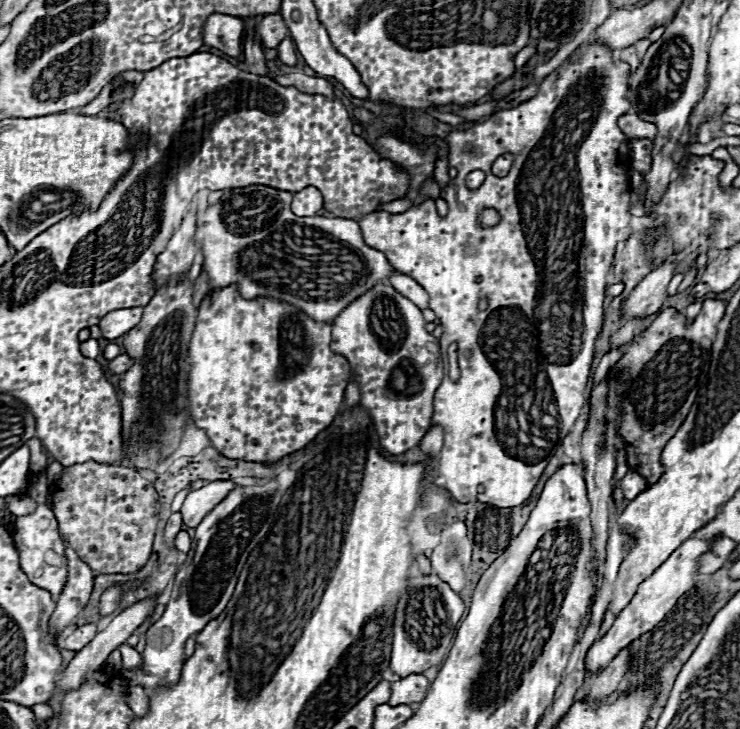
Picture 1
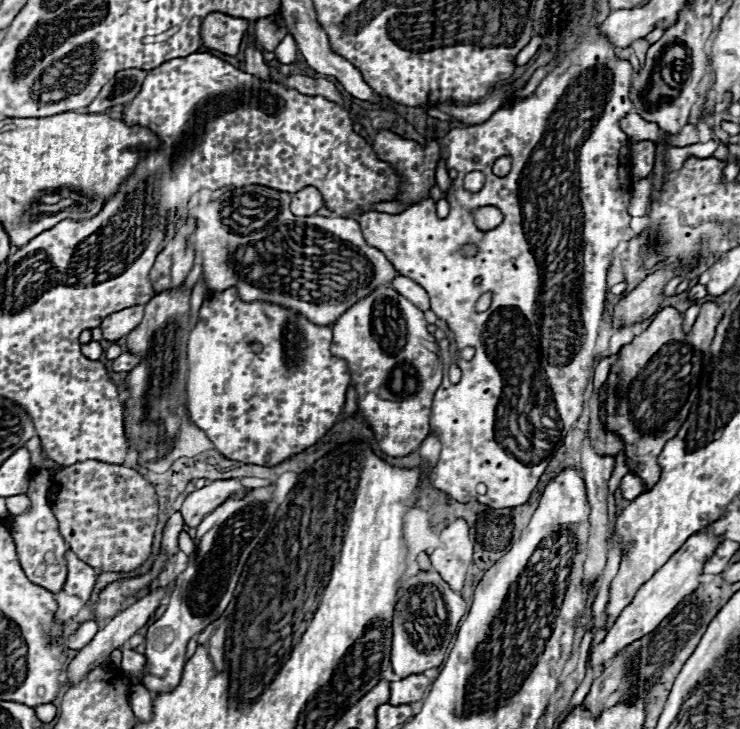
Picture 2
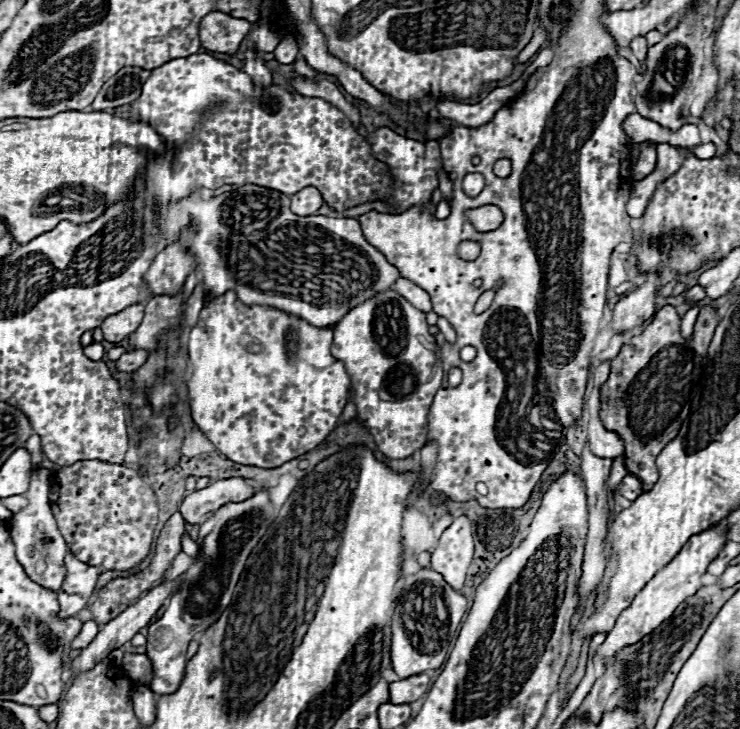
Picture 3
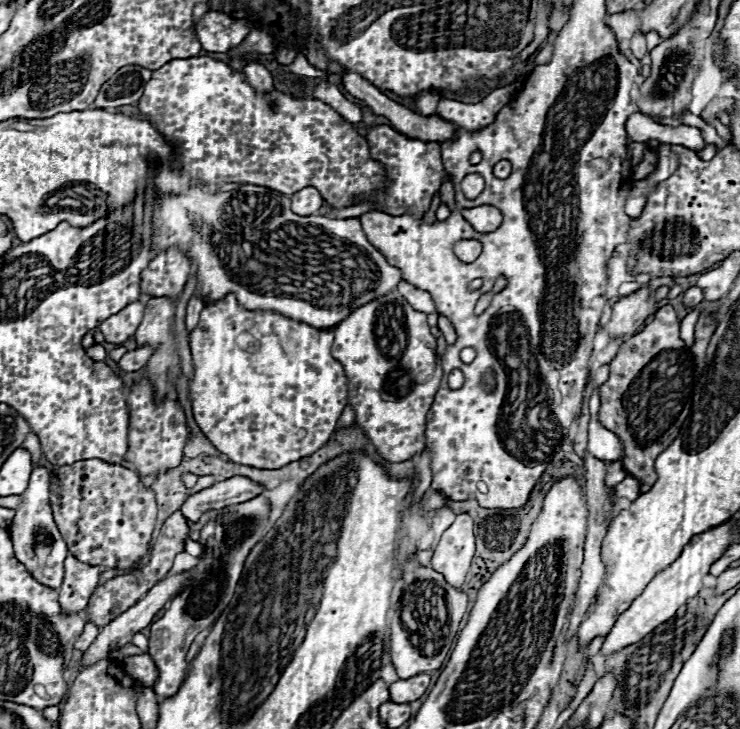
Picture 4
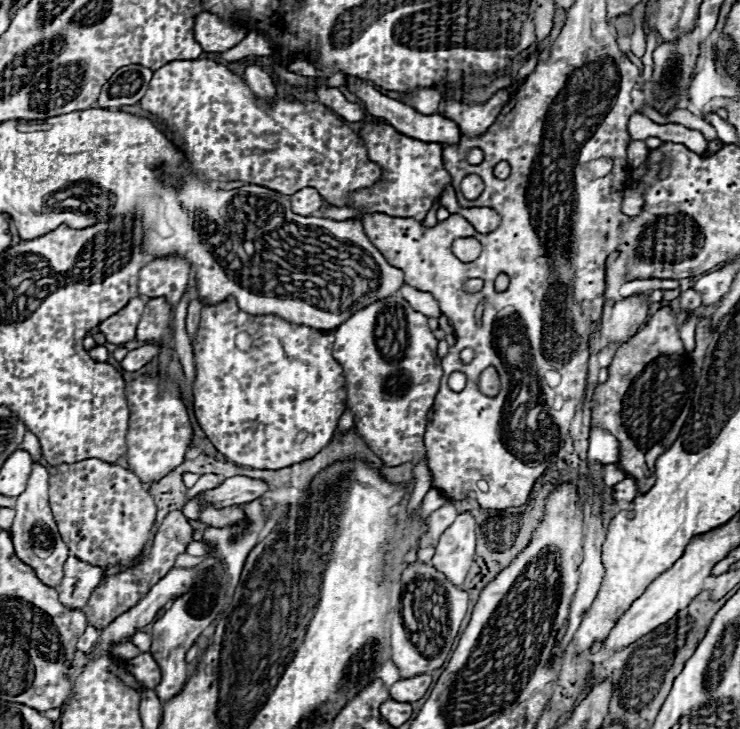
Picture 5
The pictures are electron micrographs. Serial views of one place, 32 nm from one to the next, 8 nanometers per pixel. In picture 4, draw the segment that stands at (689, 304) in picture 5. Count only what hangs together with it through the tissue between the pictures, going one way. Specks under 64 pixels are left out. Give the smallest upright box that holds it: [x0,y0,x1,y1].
[682,286,702,308]

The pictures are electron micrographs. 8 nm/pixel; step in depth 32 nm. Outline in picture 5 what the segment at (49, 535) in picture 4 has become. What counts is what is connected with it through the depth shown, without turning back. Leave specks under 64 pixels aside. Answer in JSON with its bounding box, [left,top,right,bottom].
[12,462,68,586]

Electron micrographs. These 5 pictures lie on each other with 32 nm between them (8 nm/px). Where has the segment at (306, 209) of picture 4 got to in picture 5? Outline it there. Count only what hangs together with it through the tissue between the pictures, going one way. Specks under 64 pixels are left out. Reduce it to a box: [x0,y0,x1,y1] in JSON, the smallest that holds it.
[290,188,322,216]

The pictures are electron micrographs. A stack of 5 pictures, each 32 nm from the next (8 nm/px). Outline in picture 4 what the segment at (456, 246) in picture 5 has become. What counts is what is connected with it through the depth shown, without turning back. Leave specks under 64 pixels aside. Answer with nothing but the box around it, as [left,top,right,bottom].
[454,239,482,263]

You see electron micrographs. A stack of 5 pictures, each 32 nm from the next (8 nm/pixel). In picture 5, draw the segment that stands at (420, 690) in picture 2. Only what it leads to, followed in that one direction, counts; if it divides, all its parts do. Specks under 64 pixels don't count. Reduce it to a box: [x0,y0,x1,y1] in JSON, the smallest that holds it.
[390,674,432,702]

